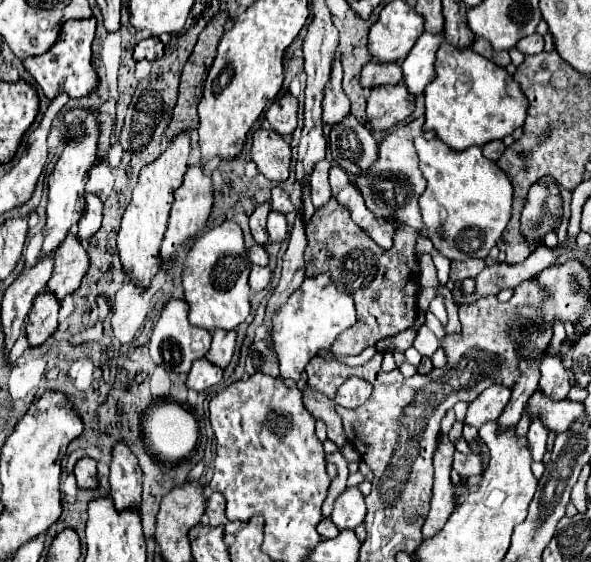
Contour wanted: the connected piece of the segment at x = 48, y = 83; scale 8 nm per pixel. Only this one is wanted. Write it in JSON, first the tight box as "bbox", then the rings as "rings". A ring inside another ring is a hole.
{"bbox":[24,17,98,99],"rings":[[[94,17],[66,21],[66,25],[62,25],[56,45],[48,53],[30,57],[24,61],[24,67],[34,77],[34,81],[42,87],[42,91],[48,99],[54,99],[60,93],[68,93],[70,97],[86,97],[98,87],[98,75],[90,63],[90,57],[92,57],[90,45],[94,39],[94,31],[96,31]]]}

